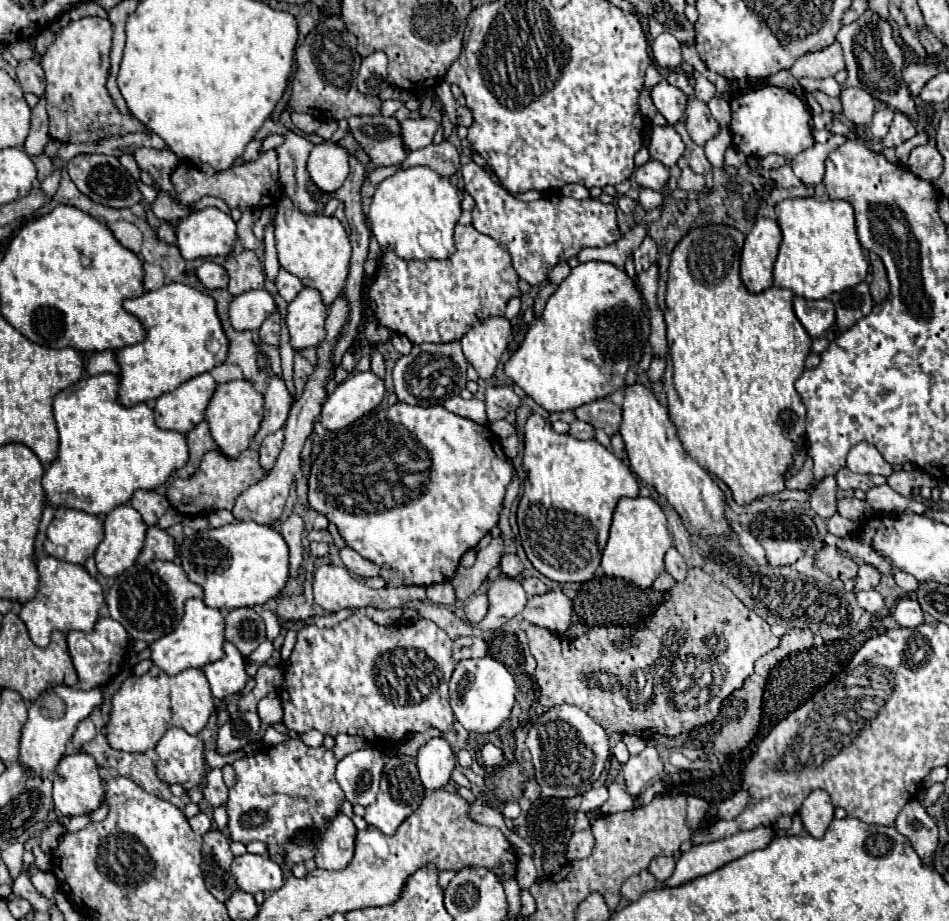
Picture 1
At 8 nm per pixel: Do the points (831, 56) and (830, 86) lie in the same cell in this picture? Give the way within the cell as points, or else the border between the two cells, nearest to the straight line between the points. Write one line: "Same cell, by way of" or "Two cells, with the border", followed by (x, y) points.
Two cells, with the border (799, 80), (804, 77), (810, 79), (825, 79), (835, 77)

